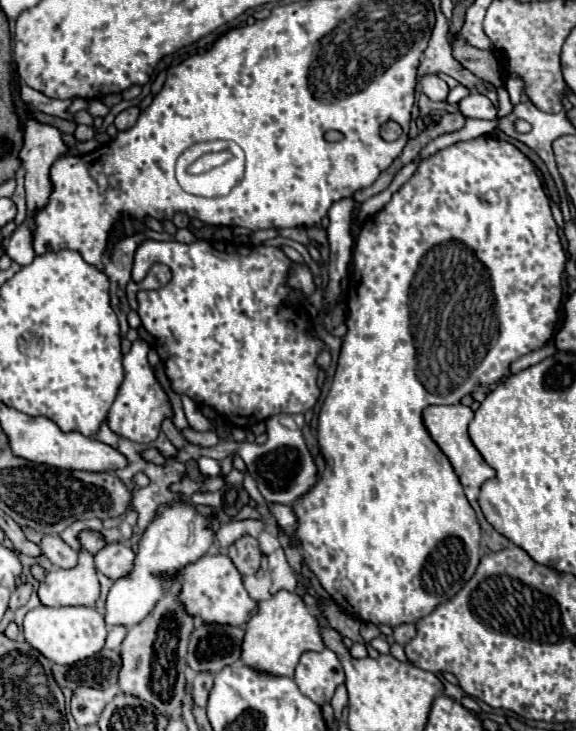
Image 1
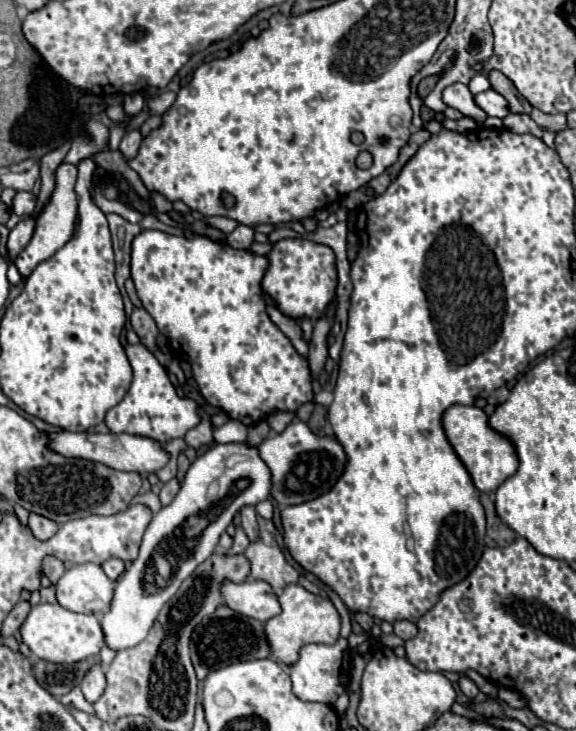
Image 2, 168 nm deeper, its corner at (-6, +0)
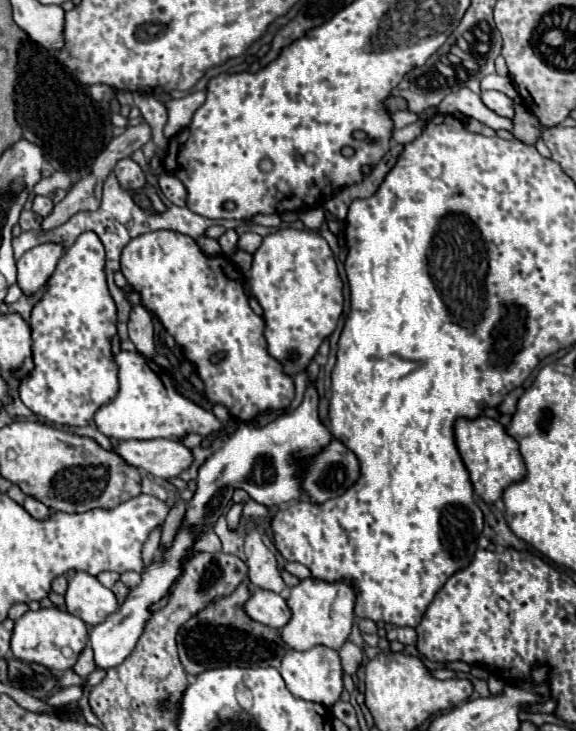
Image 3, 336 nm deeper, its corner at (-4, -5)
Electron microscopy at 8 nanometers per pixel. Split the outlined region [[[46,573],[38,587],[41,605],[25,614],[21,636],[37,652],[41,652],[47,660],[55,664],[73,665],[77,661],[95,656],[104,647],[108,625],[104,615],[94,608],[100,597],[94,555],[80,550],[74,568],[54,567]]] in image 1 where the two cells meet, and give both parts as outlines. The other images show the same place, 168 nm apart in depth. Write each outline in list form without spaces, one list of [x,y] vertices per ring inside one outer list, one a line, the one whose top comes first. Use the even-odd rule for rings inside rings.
[[[78,551],[74,568],[51,568],[38,587],[41,605],[50,607],[86,606],[94,608],[100,597],[94,555]]]
[[[40,605],[25,614],[21,636],[47,660],[59,665],[73,665],[95,656],[103,649],[108,625],[104,615],[86,606],[50,607]]]

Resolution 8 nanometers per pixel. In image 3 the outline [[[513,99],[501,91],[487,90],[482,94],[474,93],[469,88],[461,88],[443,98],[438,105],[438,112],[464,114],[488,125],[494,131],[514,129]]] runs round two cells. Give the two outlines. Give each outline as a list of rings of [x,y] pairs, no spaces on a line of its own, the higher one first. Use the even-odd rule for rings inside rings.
[[[461,88],[456,93],[451,93],[443,98],[438,105],[438,112],[447,114],[464,114],[467,118],[473,118],[488,125],[494,131],[507,130],[513,132],[513,118],[497,115],[491,109],[487,108],[480,97],[480,94],[474,93],[469,88]]]
[[[487,90],[482,91],[480,97],[483,104],[494,111],[494,113],[497,113],[497,115],[508,118],[514,117],[513,99],[508,97],[508,95],[505,95],[505,93],[501,93],[501,91]]]

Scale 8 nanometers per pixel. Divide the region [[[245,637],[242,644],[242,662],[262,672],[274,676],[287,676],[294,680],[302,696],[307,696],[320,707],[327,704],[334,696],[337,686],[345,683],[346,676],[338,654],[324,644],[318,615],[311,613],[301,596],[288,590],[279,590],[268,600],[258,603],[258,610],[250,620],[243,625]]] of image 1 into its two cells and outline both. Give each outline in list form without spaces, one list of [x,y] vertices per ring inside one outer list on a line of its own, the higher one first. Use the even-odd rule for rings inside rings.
[[[279,590],[268,600],[258,603],[258,610],[243,625],[245,637],[242,644],[242,662],[274,676],[292,678],[303,652],[321,652],[326,648],[318,615],[311,613],[301,596],[288,590]]]
[[[326,647],[321,652],[303,652],[292,679],[302,696],[321,707],[331,701],[335,689],[345,683],[346,676],[338,654]]]

